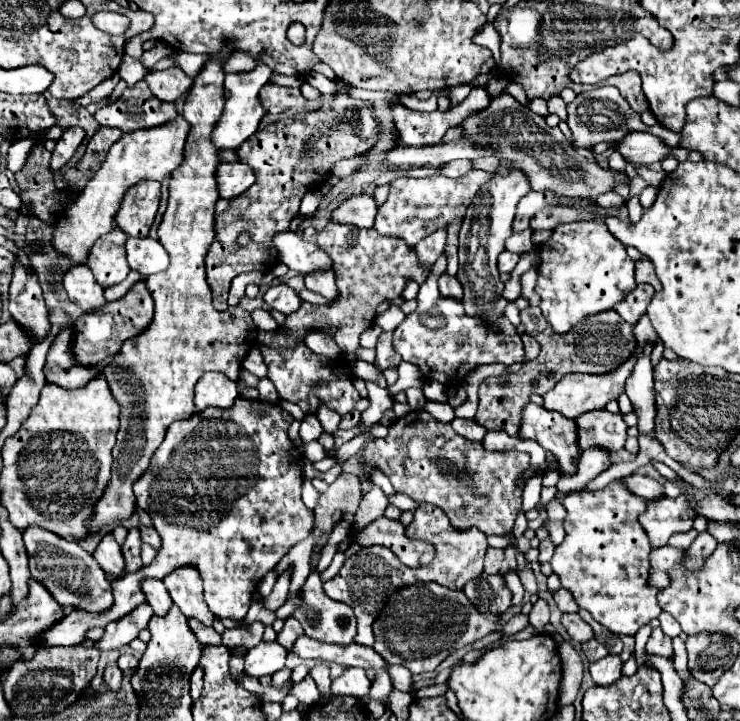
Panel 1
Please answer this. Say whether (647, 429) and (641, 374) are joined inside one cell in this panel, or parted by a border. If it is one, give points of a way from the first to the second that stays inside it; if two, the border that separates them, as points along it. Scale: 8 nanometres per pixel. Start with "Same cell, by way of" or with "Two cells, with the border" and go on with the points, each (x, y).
Same cell, by way of (643, 402)

